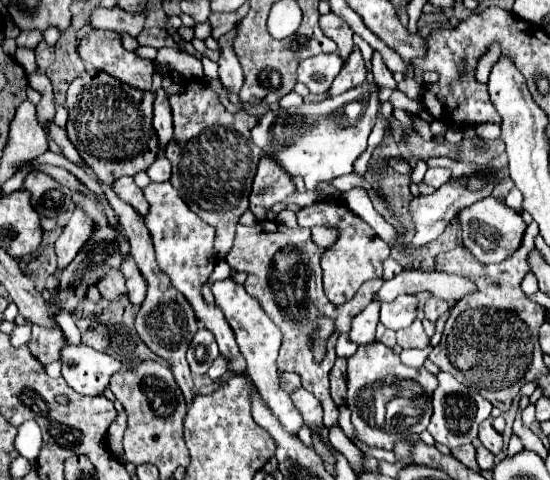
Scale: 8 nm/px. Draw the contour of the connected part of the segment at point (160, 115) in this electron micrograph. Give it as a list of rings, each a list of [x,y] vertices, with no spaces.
[[[165,90],[155,92],[153,128],[155,128],[157,138],[159,138],[159,150],[163,150],[173,138],[173,116],[171,116],[171,106],[169,106]]]

